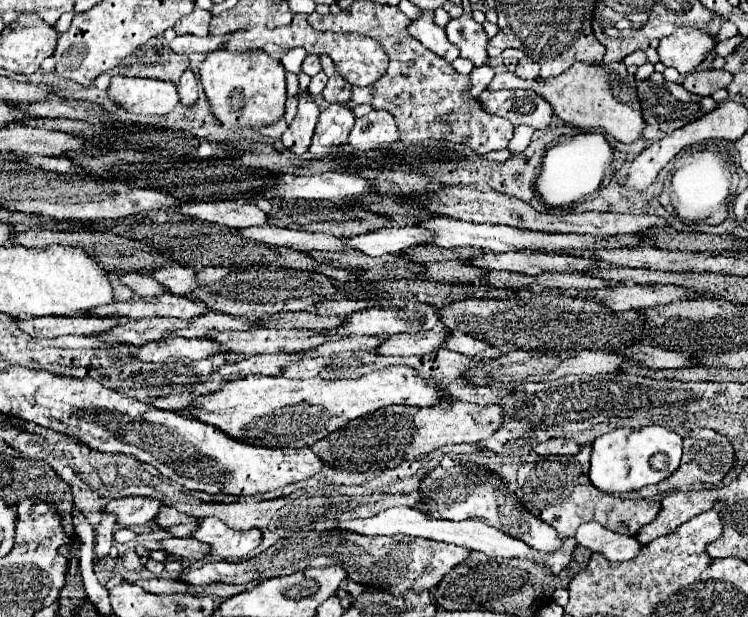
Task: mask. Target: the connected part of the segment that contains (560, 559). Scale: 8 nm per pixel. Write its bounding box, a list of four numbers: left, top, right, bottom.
[336,507,576,575]

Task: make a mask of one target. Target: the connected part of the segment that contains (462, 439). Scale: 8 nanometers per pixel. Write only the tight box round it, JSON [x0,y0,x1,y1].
[310,399,504,471]

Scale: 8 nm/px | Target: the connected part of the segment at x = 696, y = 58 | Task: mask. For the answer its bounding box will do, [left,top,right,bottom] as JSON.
[658,27,714,75]

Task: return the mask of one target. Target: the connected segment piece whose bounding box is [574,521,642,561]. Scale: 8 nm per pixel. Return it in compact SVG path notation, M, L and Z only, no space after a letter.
M592 521L580 525L574 537L582 547L590 547L590 551L600 551L610 561L634 559L642 549L642 545L634 537L608 531L600 523Z

